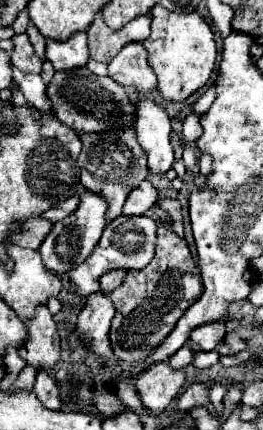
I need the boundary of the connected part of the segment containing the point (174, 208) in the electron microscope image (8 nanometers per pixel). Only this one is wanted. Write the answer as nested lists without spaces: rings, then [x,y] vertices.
[[[163,196],[163,198],[159,198],[157,206],[159,206],[161,210],[165,210],[165,212],[167,212],[167,214],[169,214],[173,220],[181,216],[181,204],[179,204],[179,200],[175,200],[175,198]]]

